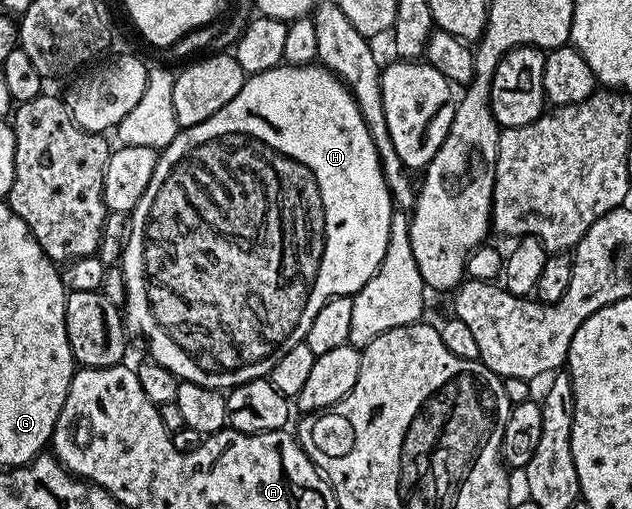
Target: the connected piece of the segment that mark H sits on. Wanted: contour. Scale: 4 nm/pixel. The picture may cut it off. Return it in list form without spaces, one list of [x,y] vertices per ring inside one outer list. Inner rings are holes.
[[[279,65],[251,75],[224,109],[200,121],[200,125],[181,128],[178,136],[167,147],[161,148],[152,181],[148,181],[144,197],[140,197],[133,211],[129,212],[129,228],[121,244],[125,326],[135,327],[138,331],[147,327],[151,343],[149,358],[179,376],[183,383],[229,389],[253,379],[265,379],[292,345],[305,340],[308,325],[312,325],[316,313],[324,309],[328,300],[337,295],[353,297],[378,272],[388,249],[390,218],[395,214],[396,208],[390,200],[390,190],[384,181],[372,133],[364,123],[352,93],[331,71],[321,65]],[[322,219],[326,222],[326,244],[322,244]]]

